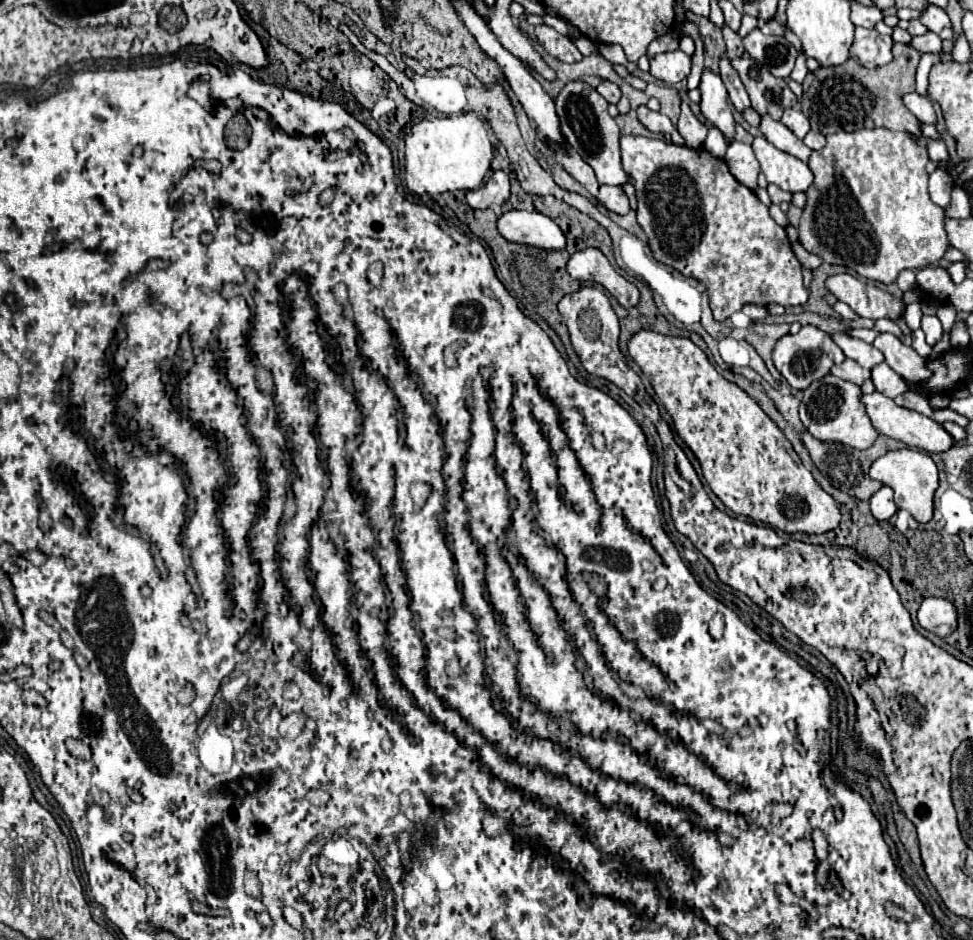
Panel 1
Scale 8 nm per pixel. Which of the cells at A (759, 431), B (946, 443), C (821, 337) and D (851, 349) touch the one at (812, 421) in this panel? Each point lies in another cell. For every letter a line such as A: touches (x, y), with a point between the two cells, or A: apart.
A: apart
B: touches (868, 415)
C: touches (815, 380)
D: apart

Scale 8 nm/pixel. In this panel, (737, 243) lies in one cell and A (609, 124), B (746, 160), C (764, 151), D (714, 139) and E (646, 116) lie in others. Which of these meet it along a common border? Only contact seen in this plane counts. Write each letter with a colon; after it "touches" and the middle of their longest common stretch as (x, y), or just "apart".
A: touches (621, 159)
B: touches (734, 175)
C: apart
D: touches (712, 154)
E: touches (675, 143)

